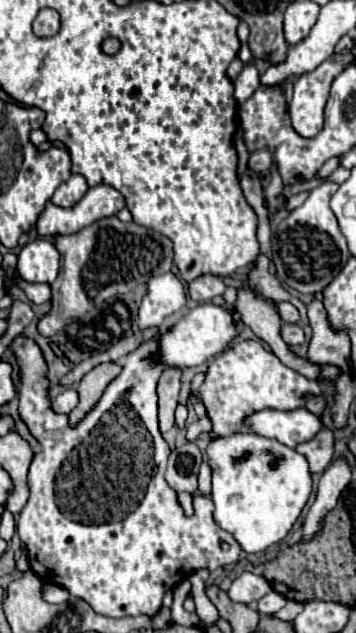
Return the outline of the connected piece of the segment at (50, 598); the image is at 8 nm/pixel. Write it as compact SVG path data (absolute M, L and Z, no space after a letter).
M47 584L45 588L45 596L43 596L47 602L51 604L61 604L61 602L67 602L69 600L69 592L61 586L55 586L55 584Z

